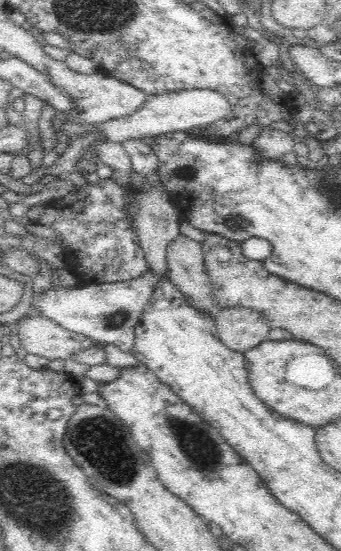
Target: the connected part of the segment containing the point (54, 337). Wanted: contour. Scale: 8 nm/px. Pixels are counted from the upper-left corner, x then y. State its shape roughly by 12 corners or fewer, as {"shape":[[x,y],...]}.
{"shape":[[42,315],[17,322],[22,352],[68,360],[94,345]]}

